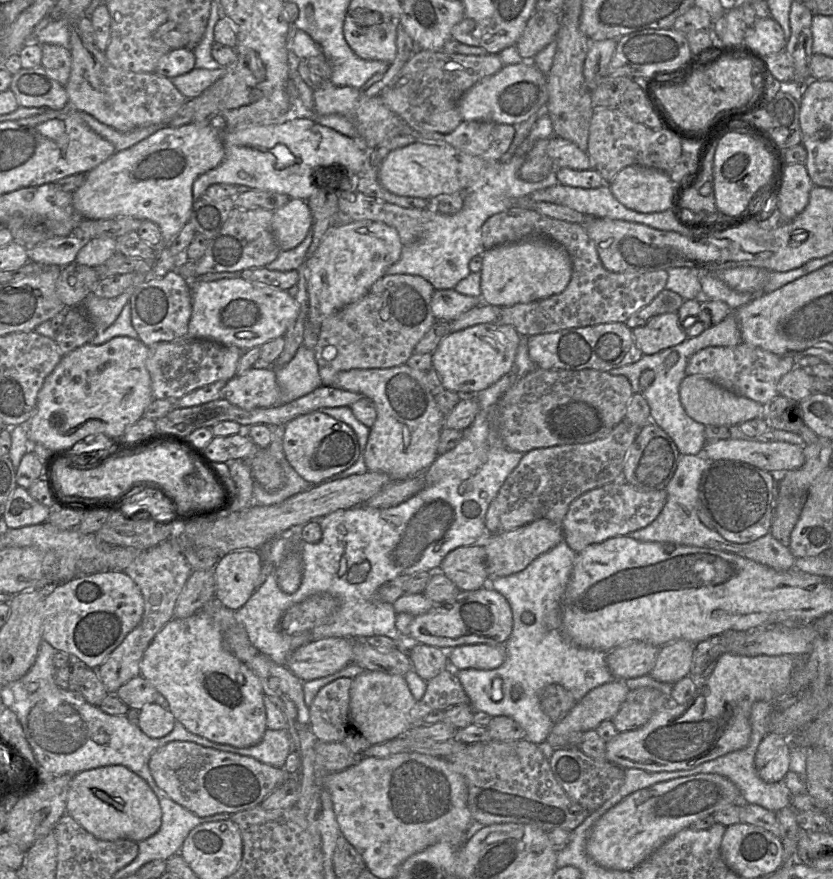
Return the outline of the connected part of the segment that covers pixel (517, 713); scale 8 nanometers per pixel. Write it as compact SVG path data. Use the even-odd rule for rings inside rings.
M563 539L558 545L540 555L521 572L506 577L490 578L483 588L500 593L508 601L513 615L512 633L505 643L506 659L500 667L493 670L465 669L455 671L459 682L469 697L469 705L474 711L484 712L492 718L499 716L512 718L524 729L525 740L538 745L538 748L548 760L550 760L555 751L547 742L547 738L555 723L541 708L540 691L547 685L559 684L571 692L578 702L591 690L615 680L607 666L606 653L575 646L562 633L561 602L576 556L577 554ZM514 687L521 687L523 690L522 697L517 701L511 698L511 692ZM492 689L496 693L502 692L502 699L500 701L492 701Z

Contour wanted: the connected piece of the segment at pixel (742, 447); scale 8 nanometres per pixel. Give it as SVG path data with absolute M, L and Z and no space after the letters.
M755 439L707 442L702 454L711 461L727 459L745 462L775 476L798 469L805 461L802 446L776 440L767 443Z

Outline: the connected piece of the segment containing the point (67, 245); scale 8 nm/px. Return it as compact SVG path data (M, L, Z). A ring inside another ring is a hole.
M73 235L56 236L34 247L27 247L28 257L30 261L36 263L57 265L63 268L75 262L77 254L87 242Z

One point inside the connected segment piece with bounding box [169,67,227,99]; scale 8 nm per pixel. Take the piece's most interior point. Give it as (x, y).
(192, 84)

